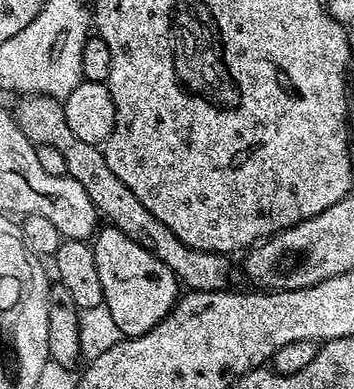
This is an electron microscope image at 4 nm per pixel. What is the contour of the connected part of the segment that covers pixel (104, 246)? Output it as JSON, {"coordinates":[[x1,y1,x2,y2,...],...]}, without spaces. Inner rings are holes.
{"coordinates":[[103,226,93,237,97,268,101,273,103,302,124,337,144,336,171,313,181,295,181,281,165,262,142,248,114,226]]}

